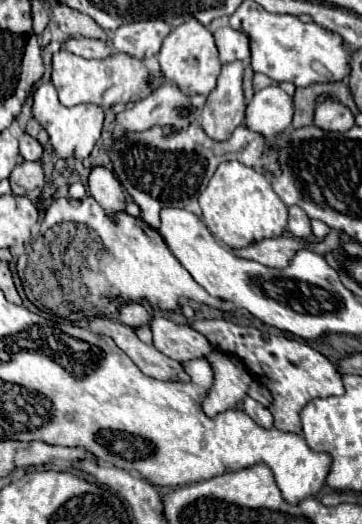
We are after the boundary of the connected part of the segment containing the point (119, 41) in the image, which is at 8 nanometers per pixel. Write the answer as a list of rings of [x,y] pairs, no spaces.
[[[143,20],[123,24],[113,32],[113,46],[119,52],[125,52],[133,58],[155,56],[161,48],[163,38],[171,32],[163,20]]]

